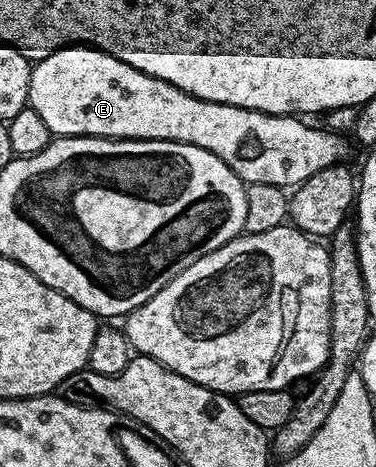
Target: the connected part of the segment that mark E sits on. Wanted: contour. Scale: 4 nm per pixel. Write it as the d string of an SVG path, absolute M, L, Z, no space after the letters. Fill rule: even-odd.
M73 44L60 48L54 54L35 61L30 74L28 107L38 110L42 122L50 126L53 137L58 136L106 136L113 140L169 140L210 150L245 185L266 182L266 186L295 189L320 170L339 165L348 159L348 144L343 135L330 132L323 126L307 128L299 115L275 116L258 110L246 110L242 106L226 106L222 102L206 102L170 86L162 78L142 74L126 62L114 58L101 48Z

